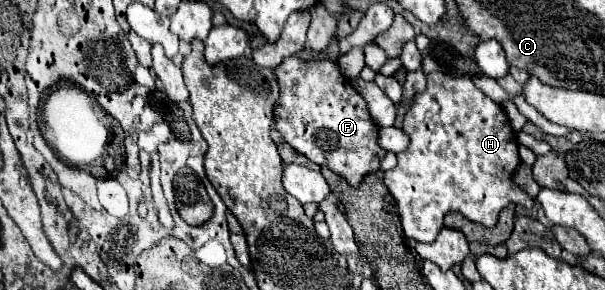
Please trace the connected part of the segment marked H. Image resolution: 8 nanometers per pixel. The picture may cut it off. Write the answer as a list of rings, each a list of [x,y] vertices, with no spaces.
[[[443,73],[427,75],[427,89],[417,93],[413,105],[409,107],[403,131],[409,133],[409,147],[397,153],[397,167],[385,171],[385,185],[397,201],[401,225],[405,237],[413,237],[415,241],[431,243],[435,241],[439,229],[443,227],[443,217],[449,211],[459,211],[467,219],[481,223],[485,227],[493,227],[499,211],[509,203],[519,203],[523,207],[531,207],[533,199],[519,187],[515,187],[511,175],[519,165],[517,155],[517,139],[509,125],[509,119],[503,107],[491,101],[481,89],[473,85],[467,77],[451,77]]]

